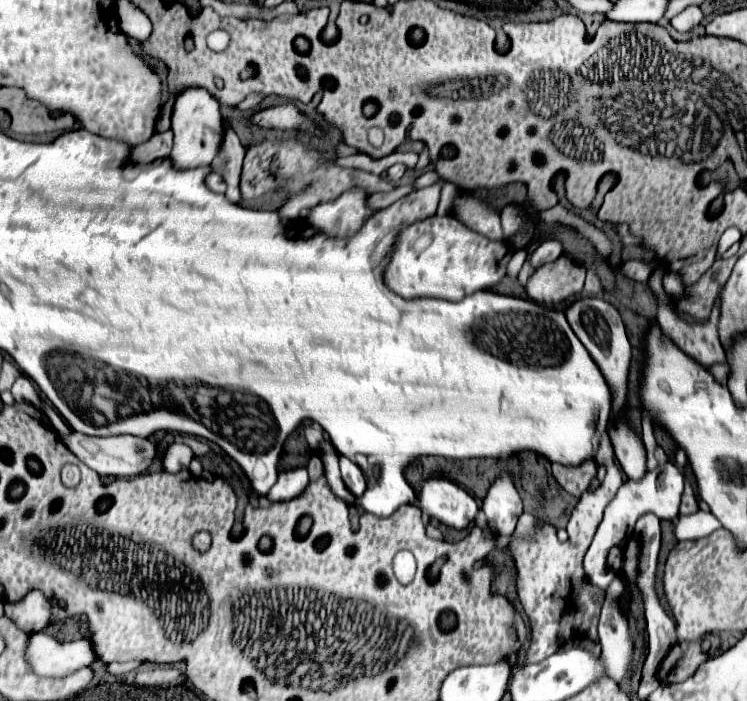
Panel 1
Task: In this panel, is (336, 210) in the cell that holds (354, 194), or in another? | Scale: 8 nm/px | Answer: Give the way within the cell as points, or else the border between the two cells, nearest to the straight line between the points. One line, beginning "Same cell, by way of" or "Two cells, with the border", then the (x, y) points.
Same cell, by way of (344, 203)

